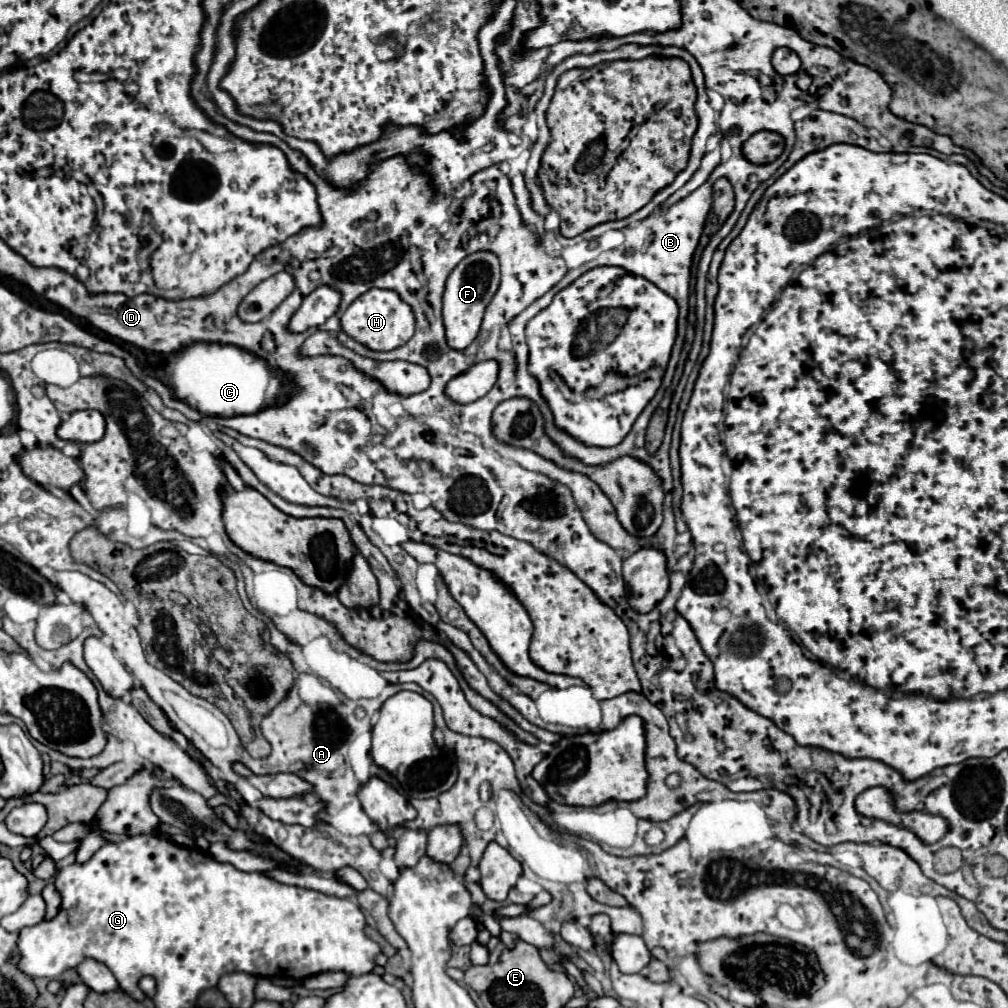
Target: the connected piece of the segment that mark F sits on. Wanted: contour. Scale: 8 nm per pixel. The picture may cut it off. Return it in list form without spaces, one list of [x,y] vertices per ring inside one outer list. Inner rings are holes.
[[[479,251],[467,255],[449,275],[445,293],[443,293],[443,323],[445,323],[445,339],[451,349],[465,351],[477,337],[485,307],[493,299],[499,287],[499,261],[489,251]]]

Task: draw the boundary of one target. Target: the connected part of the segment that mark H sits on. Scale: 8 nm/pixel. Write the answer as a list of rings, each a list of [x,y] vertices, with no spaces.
[[[369,289],[361,297],[357,297],[341,315],[343,331],[355,339],[357,343],[373,349],[373,351],[393,351],[405,345],[415,333],[413,311],[407,303],[399,299],[395,291],[387,289]]]

